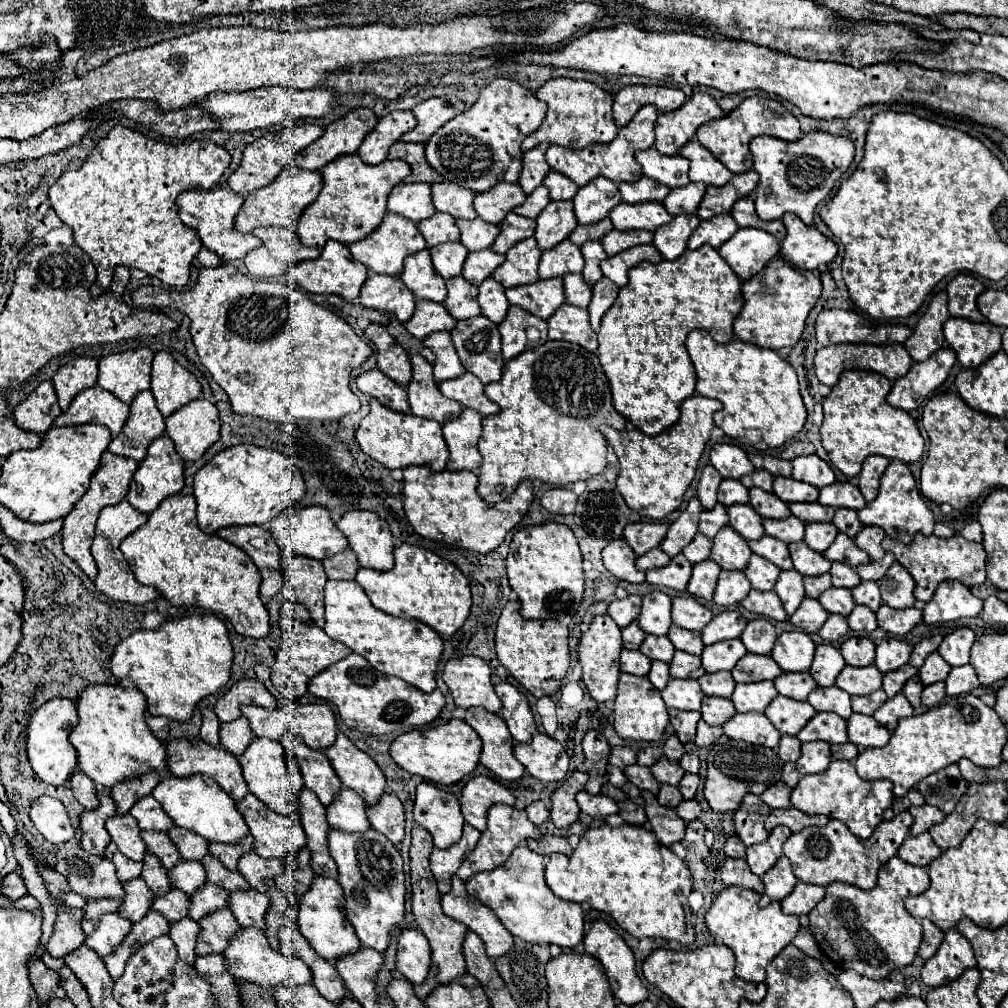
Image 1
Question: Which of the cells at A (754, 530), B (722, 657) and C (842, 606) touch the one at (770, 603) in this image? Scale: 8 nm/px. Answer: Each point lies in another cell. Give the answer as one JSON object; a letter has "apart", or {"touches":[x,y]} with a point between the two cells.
{"A":"apart","B":"apart","C":"apart"}

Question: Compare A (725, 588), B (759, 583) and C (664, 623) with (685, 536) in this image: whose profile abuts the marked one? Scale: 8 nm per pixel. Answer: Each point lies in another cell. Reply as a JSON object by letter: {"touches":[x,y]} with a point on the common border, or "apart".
{"A":"apart","B":"apart","C":"apart"}

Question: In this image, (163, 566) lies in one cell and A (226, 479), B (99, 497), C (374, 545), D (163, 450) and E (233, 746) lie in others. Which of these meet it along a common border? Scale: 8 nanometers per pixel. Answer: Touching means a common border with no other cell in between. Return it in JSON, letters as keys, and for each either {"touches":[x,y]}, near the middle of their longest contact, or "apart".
{"A":{"touches":[196,519]},"B":"apart","C":"apart","D":{"touches":[163,500]},"E":"apart"}

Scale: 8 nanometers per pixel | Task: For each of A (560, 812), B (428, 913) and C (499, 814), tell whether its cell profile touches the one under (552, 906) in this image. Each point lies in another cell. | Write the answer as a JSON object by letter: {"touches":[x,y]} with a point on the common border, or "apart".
{"A":"apart","B":"apart","C":{"touches":[496,867]}}

